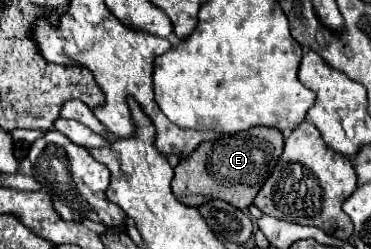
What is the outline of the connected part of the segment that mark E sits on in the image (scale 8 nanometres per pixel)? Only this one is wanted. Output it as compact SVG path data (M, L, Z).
M248 129L244 133L220 135L218 139L204 141L176 165L172 191L184 205L190 207L222 199L238 209L246 209L268 179L268 165L276 165L282 147L284 137L278 129Z

